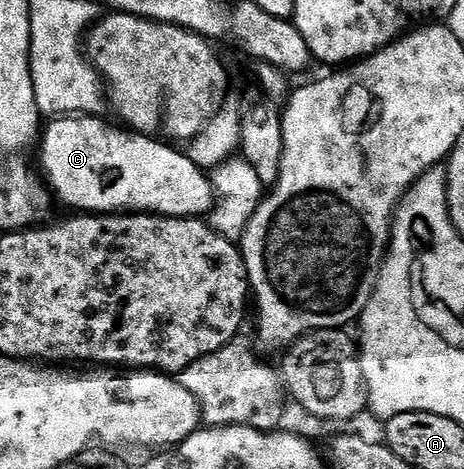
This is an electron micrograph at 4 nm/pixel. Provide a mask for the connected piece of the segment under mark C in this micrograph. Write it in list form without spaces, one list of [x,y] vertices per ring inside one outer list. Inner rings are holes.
[[[58,116],[47,130],[45,127],[41,131],[37,165],[57,201],[59,198],[64,205],[71,206],[71,211],[92,214],[129,212],[163,214],[165,218],[202,218],[209,215],[214,206],[216,186],[207,171],[190,159],[189,153],[182,151],[181,154],[173,150],[178,148],[149,134],[140,134],[121,125],[109,126],[104,119],[102,116]]]

